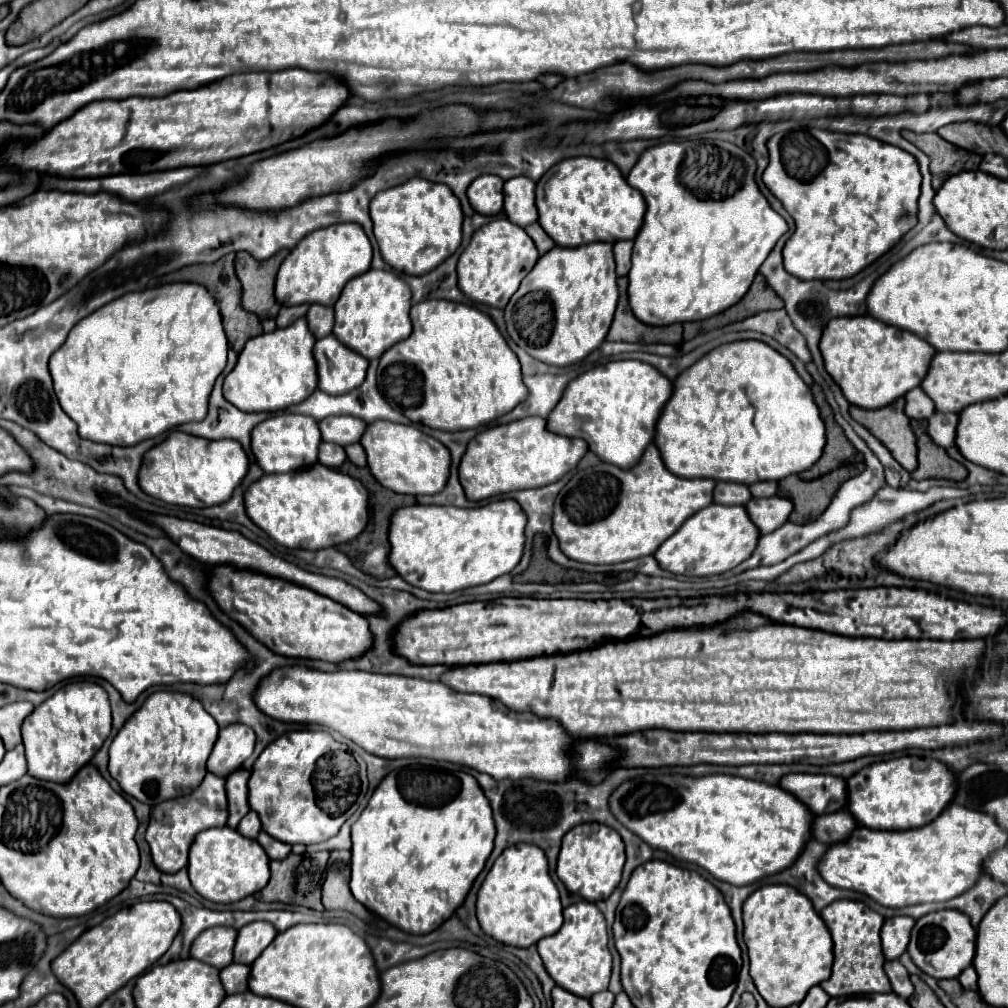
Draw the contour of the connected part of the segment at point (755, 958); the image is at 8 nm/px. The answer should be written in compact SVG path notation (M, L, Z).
M762 885L744 903L744 941L750 955L750 975L758 993L770 1007L788 1007L802 1003L808 989L826 981L832 973L832 939L822 921L814 911L810 899L790 885Z

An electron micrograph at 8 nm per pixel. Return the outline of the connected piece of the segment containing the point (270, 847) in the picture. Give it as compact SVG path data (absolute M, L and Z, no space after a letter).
M260 833L258 835L258 843L266 849L266 853L270 855L270 859L284 859L290 855L290 845L288 843L282 843L282 841L276 841L274 837L270 837L268 833Z

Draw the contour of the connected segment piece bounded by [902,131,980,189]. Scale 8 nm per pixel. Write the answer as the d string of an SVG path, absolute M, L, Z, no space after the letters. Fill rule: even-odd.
M902 131L902 137L914 143L918 149L922 149L930 157L930 173L932 173L932 185L938 189L948 177L960 173L960 171L972 171L978 169L980 159L978 155L964 151L956 145L950 145L944 141L938 133L914 133L914 131Z

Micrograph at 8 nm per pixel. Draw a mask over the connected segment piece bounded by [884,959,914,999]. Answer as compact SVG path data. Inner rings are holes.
M898 959L896 961L886 961L884 971L886 971L888 979L890 979L890 985L892 985L894 993L898 993L904 999L908 999L914 993L914 987L912 987L912 983L908 979L908 971Z

